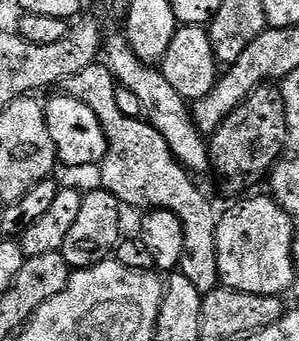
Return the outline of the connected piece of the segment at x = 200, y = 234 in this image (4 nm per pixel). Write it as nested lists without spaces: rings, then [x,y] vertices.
[[[97,63],[86,67],[82,71],[78,71],[78,75],[70,75],[70,79],[66,79],[62,82],[62,89],[67,96],[78,99],[82,103],[86,103],[86,107],[90,107],[90,111],[94,111],[94,115],[98,115],[98,123],[102,125],[102,131],[106,135],[108,140],[108,150],[104,156],[104,160],[100,162],[98,166],[98,172],[100,172],[99,184],[104,188],[107,193],[114,195],[120,201],[121,206],[128,207],[128,205],[133,205],[134,208],[140,209],[139,211],[144,211],[147,209],[165,209],[170,211],[174,215],[178,215],[178,219],[182,219],[182,227],[184,228],[184,234],[186,235],[186,245],[182,251],[182,259],[180,260],[180,268],[178,270],[182,275],[186,275],[186,279],[190,279],[192,286],[202,294],[209,293],[215,289],[221,288],[220,276],[218,275],[218,251],[216,250],[216,222],[218,220],[218,209],[212,206],[212,201],[195,185],[193,178],[190,176],[187,169],[176,160],[176,156],[170,151],[170,147],[166,143],[166,139],[162,139],[162,135],[158,135],[158,131],[152,125],[149,125],[147,121],[141,119],[139,116],[131,117],[130,115],[124,115],[121,108],[118,107],[117,102],[117,90],[118,86],[116,84],[116,78],[113,77],[112,72],[108,70],[107,64]]]

